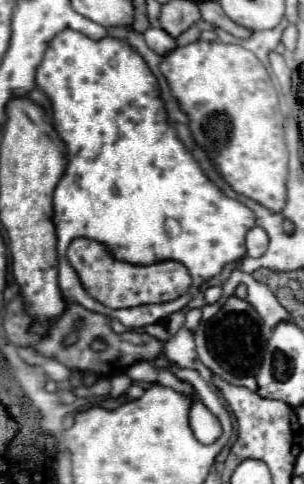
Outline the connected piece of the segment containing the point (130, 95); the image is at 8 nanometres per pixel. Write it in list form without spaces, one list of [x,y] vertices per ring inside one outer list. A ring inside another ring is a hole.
[[[63,30],[51,40],[41,66],[37,68],[37,86],[45,90],[53,104],[53,126],[65,140],[69,150],[69,164],[63,180],[55,188],[55,228],[57,228],[57,254],[59,254],[59,288],[65,298],[83,304],[93,312],[101,312],[109,318],[121,320],[127,328],[141,328],[173,312],[183,310],[199,286],[217,276],[227,262],[235,262],[245,254],[245,234],[255,226],[255,216],[241,202],[227,198],[215,188],[201,172],[197,160],[175,136],[173,126],[167,122],[163,102],[159,100],[157,80],[147,68],[145,60],[123,40],[105,36],[103,40],[89,40],[81,32]],[[73,238],[93,238],[107,248],[119,260],[135,264],[151,264],[163,258],[181,260],[193,278],[191,288],[177,300],[163,304],[145,304],[127,310],[111,310],[91,296],[79,284],[77,272],[67,260],[67,248]]]

